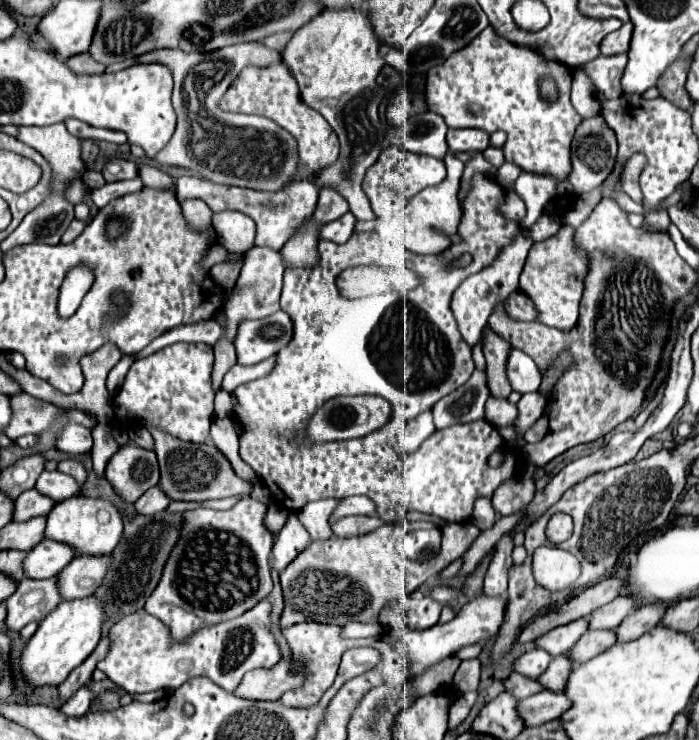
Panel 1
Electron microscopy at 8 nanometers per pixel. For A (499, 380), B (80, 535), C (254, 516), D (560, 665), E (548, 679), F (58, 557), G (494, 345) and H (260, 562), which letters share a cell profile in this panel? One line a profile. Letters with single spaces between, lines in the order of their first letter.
A G
B
C H
D E
F

